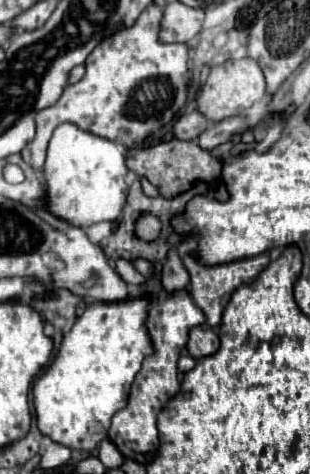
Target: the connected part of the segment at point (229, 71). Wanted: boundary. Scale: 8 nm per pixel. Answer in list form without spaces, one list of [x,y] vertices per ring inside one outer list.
[[[249,57],[237,61],[225,61],[213,67],[207,81],[201,85],[201,91],[197,95],[197,111],[201,111],[201,115],[205,115],[209,121],[217,123],[221,119],[241,115],[247,107],[251,107],[255,101],[263,97],[265,97],[265,79],[257,61]]]

